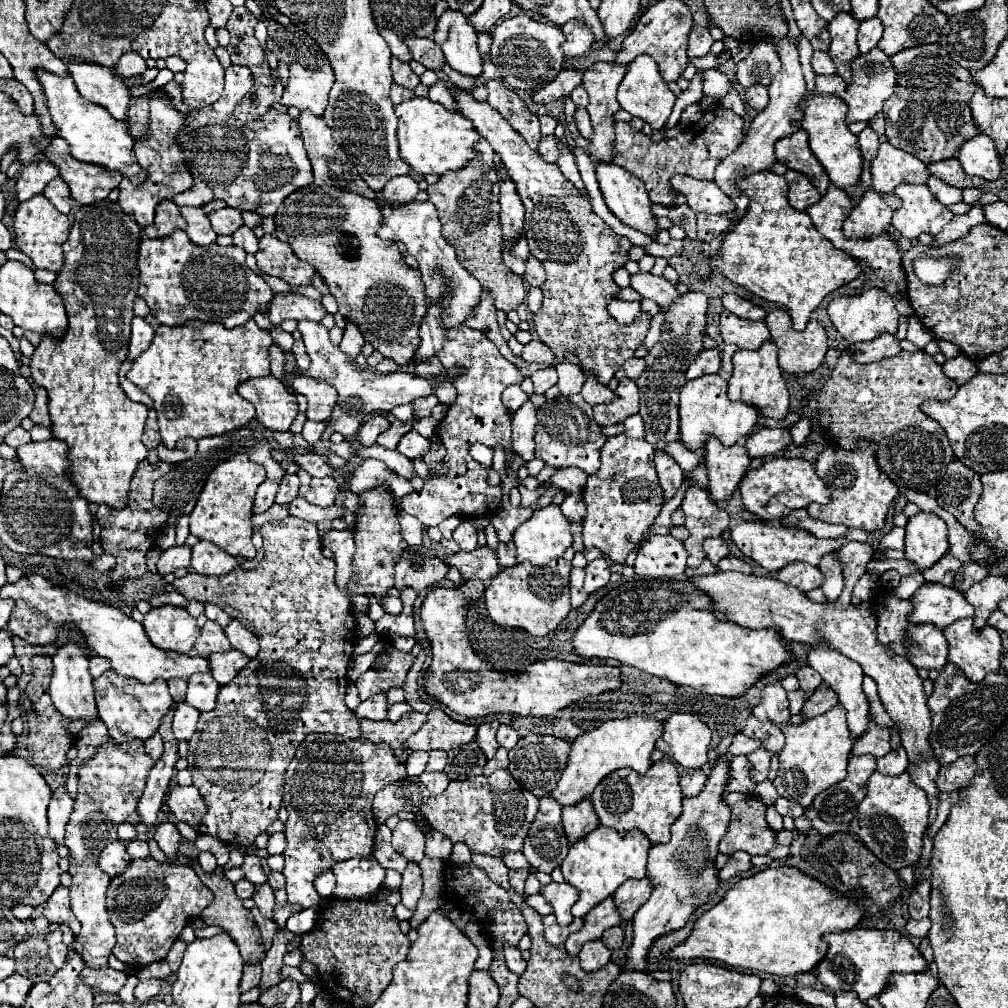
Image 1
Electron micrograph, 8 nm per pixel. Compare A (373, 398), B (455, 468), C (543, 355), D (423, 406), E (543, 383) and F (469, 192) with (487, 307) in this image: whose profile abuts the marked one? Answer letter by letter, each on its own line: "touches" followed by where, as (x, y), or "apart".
A: apart
B: touches (496, 348)
C: touches (536, 361)
D: apart
E: touches (541, 368)
F: touches (492, 298)

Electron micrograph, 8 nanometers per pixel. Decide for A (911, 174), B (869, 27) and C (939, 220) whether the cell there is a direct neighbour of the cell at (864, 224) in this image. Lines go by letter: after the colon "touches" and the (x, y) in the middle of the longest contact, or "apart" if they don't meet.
A: touches (881, 192)
B: apart
C: touches (896, 210)

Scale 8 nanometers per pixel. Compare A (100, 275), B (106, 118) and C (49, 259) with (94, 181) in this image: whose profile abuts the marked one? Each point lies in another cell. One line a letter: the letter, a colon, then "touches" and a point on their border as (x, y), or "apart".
A: touches (95, 203)
B: touches (97, 164)
C: apart

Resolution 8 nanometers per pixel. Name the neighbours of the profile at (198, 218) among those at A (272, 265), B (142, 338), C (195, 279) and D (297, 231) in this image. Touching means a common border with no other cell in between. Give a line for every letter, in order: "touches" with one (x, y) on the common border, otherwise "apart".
A: apart
B: apart
C: touches (194, 243)
D: apart

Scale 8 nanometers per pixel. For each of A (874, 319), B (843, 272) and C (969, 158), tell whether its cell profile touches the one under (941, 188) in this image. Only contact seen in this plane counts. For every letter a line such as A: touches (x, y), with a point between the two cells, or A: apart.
A: apart
B: apart
C: apart

